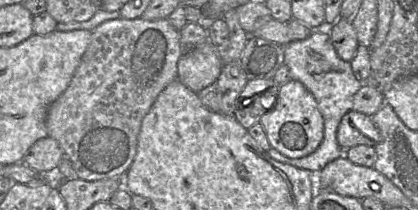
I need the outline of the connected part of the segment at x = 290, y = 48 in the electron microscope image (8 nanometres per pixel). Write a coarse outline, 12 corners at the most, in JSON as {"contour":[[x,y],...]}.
{"contour":[[326,30],[283,46],[291,79],[314,96],[323,117],[318,148],[282,163],[319,173],[344,155],[342,117],[364,84]]}

